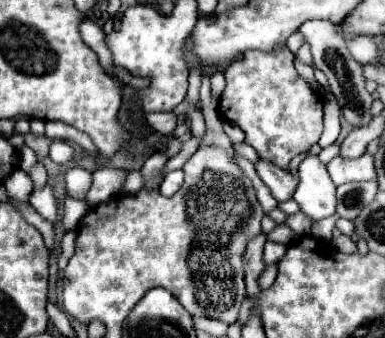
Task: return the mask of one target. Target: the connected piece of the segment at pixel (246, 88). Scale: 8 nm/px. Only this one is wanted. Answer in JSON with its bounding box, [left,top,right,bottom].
[219,44,323,170]

